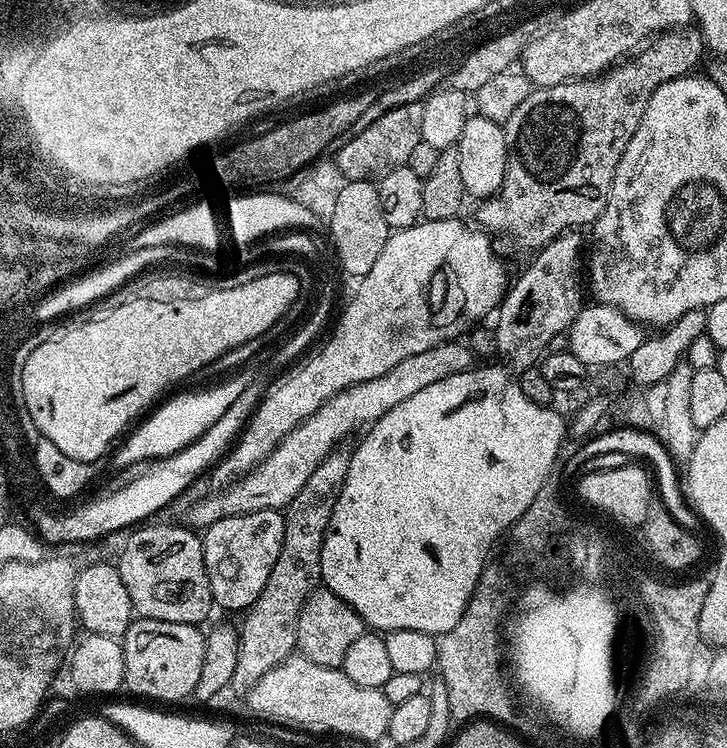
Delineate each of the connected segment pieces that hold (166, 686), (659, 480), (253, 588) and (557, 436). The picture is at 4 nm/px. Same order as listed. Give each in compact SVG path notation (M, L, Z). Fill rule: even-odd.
M143 618L133 619L131 626L124 631L122 643L124 645L124 661L126 670L124 671L124 688L132 691L136 698L143 698L148 702L158 702L154 700L184 700L187 696L191 697L198 686L198 678L202 674L202 658L204 657L204 638L205 633L195 624L183 624L182 622L158 622L157 620L146 620Z
M625 427L626 428L612 428L609 432L601 431L599 434L593 435L591 438L585 439L583 443L581 443L585 444L582 445L568 461L566 461L567 459L563 461L563 464L565 463L565 473L563 472L563 475L568 478L571 478L570 476L572 475L575 477L581 469L588 466L583 466L583 464L588 464L591 460L598 459L599 456L620 455L620 458L635 458L637 461L643 462L650 469L651 475L654 477L654 488L658 493L659 503L663 504L665 510L672 515L674 522L678 522L678 526L682 526L686 530L699 533L701 531L700 528L702 528L702 521L696 509L693 508L691 503L686 499L686 492L682 487L681 473L680 476L676 473L678 464L673 460L663 441L656 436L652 436L649 432L644 432L638 427Z
M275 508L222 518L211 524L209 528L203 529L206 574L210 578L212 602L217 609L229 608L232 612L243 613L252 607L258 594L262 594L262 586L266 586L266 578L270 578L270 570L274 570L274 562L278 562L278 550L282 550L283 537L284 514L283 511Z
M473 366L468 372L450 374L450 378L442 378L442 382L434 382L432 385L418 390L418 394L410 394L410 398L406 398L406 402L398 402L398 406L394 406L394 410L386 410L386 414L382 414L382 418L372 421L370 427L363 433L365 436L361 438L360 445L354 450L351 449L350 466L346 470L346 482L342 486L342 494L338 494L334 514L330 518L330 526L326 530L326 538L322 542L322 574L320 578L323 587L329 588L334 594L338 594L338 598L342 598L342 602L350 605L364 619L364 623L369 629L379 630L381 633L393 632L394 630L422 630L426 634L439 638L454 626L458 626L458 618L462 618L462 614L472 597L472 592L480 583L480 575L483 574L486 565L489 563L490 555L488 556L488 551L491 550L492 543L495 540L497 543L504 533L512 527L512 524L522 518L522 514L525 514L527 507L534 502L535 495L540 490L540 483L549 480L549 477L553 475L554 469L552 467L555 466L556 459L558 459L557 464L561 459L560 447L564 444L564 432L566 436L566 420L563 420L554 409L555 407L532 402L530 398L526 398L526 394L522 394L522 386L518 384L515 387L510 382L506 382L503 374L489 374L484 366Z

